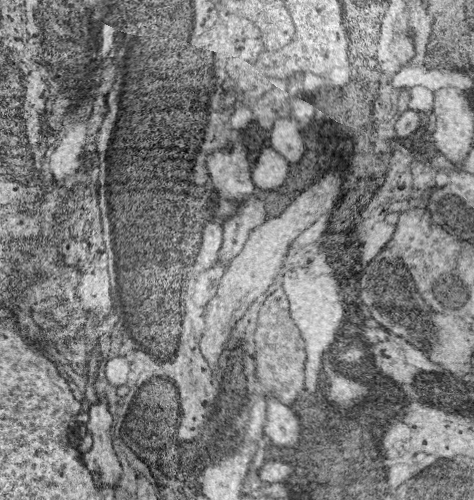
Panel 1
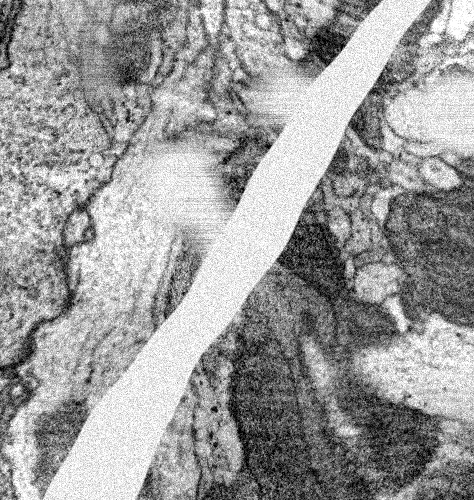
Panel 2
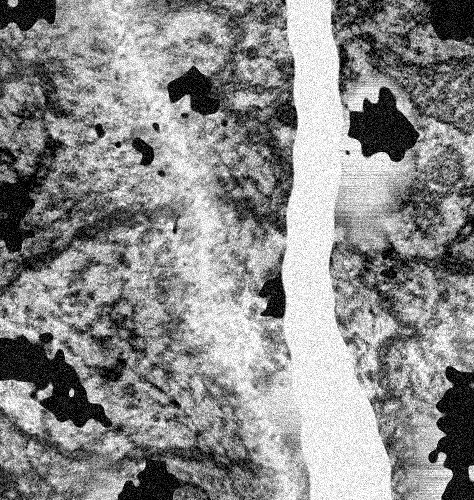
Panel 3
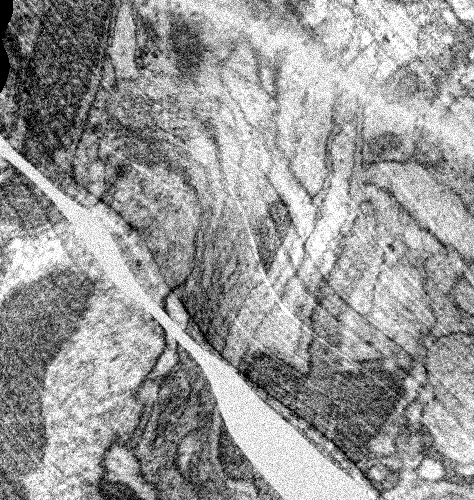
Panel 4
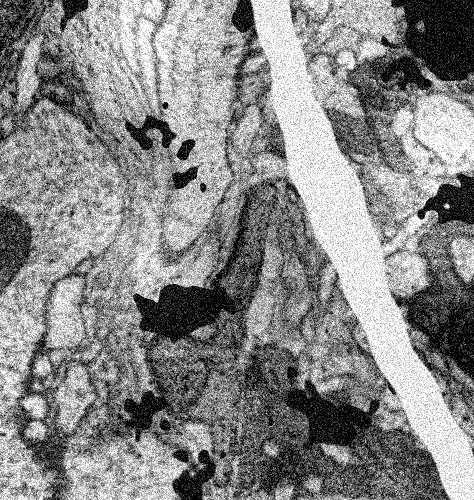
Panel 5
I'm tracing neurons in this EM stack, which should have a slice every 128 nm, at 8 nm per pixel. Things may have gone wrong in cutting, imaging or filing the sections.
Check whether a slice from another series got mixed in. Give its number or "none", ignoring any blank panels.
3

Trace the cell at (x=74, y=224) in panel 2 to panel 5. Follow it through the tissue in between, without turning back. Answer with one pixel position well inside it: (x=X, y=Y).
(x=63, y=319)

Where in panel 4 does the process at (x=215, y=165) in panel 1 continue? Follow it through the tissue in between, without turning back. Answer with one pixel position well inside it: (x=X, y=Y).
(x=306, y=90)

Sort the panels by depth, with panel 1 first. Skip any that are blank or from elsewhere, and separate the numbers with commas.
1, 4, 5, 2

